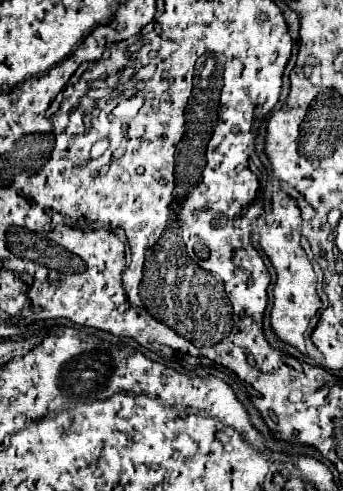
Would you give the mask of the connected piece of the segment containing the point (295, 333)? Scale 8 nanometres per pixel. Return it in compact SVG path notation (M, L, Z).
M278 187L278 193L274 195L274 205L272 205L272 217L270 221L266 221L266 229L260 231L260 245L278 275L274 285L274 307L270 313L271 327L279 339L306 353L304 333L308 329L310 319L316 315L322 303L316 293L316 273L312 269L312 263L306 257L306 251L300 247L302 223L304 219L300 217L300 207L296 199L292 199L288 193L284 193Z

